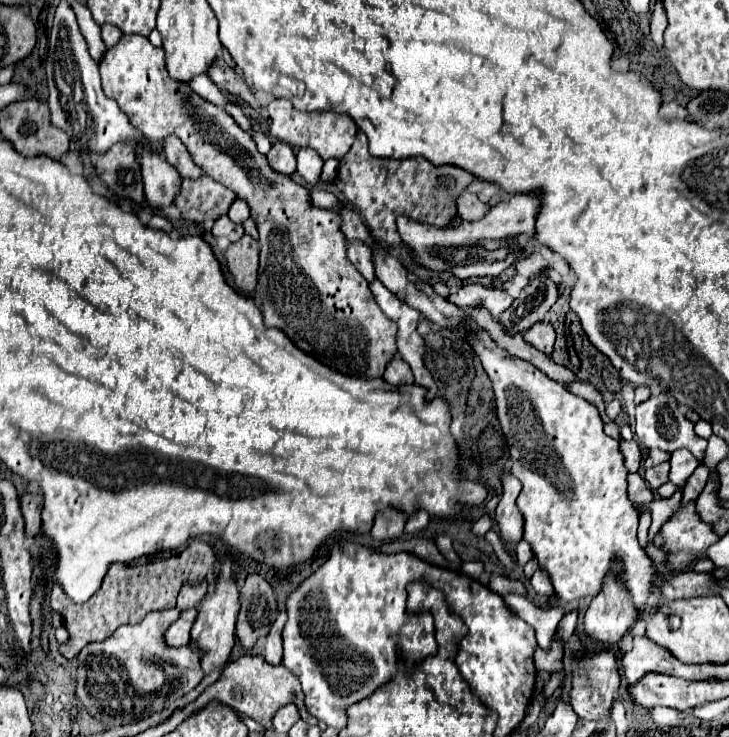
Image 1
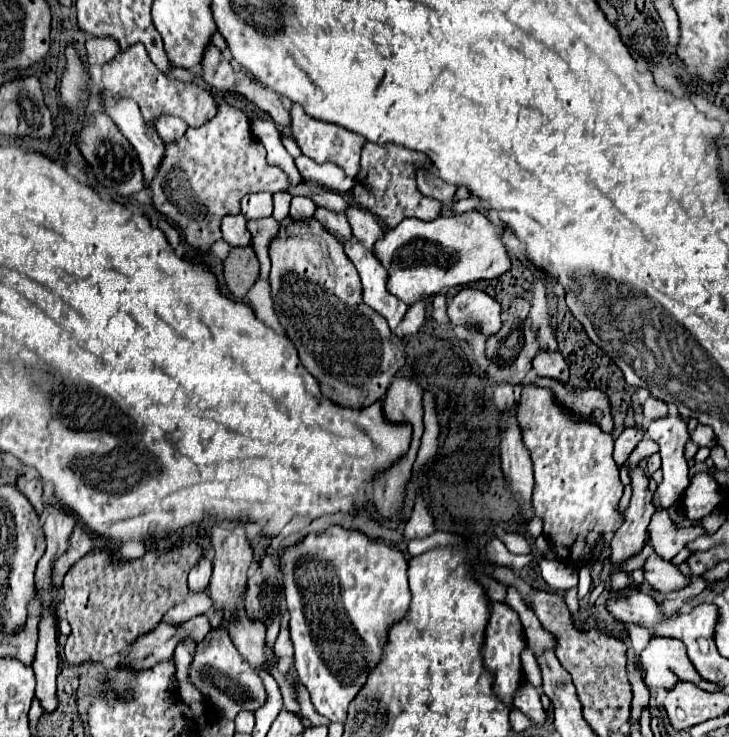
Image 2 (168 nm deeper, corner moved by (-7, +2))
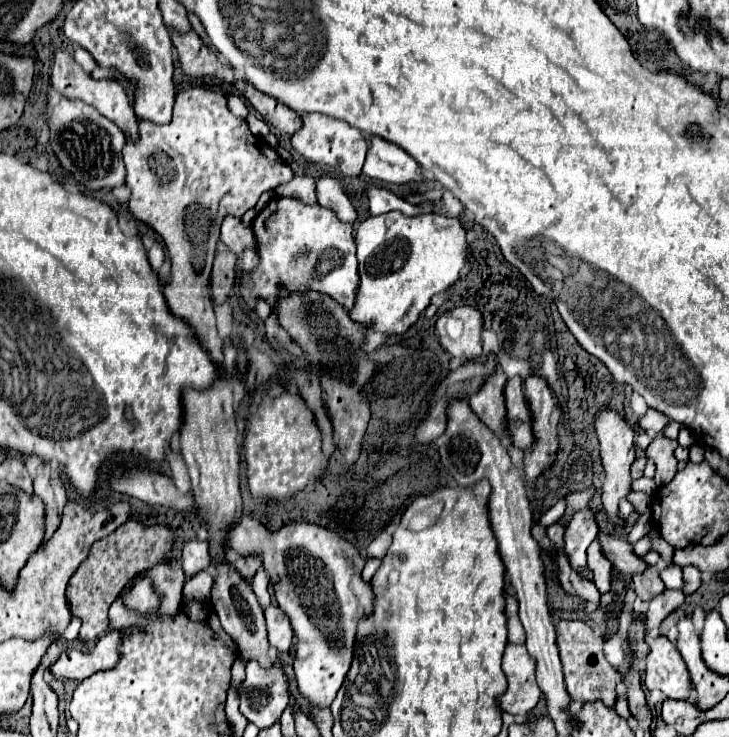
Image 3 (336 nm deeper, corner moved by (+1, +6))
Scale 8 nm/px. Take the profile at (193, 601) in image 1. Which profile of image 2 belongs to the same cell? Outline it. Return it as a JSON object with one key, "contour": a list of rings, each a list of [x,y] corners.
{"contour":[[[204,557],[202,561],[198,561],[198,565],[190,571],[188,575],[188,585],[190,585],[190,591],[192,593],[198,593],[198,591],[204,591],[210,583],[210,575],[212,575],[212,563]]]}

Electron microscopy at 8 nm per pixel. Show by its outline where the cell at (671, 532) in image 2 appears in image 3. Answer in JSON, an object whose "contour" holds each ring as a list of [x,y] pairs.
{"contour":[[[664,589],[664,593],[656,595],[650,601],[650,609],[646,613],[646,629],[658,627],[676,607],[684,603],[684,593],[680,589]]]}

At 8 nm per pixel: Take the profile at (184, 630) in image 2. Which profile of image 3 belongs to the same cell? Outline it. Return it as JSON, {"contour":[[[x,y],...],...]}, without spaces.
{"contour":[[[108,631],[92,651],[82,653],[78,649],[66,649],[58,661],[50,667],[54,679],[82,681],[98,671],[106,671],[118,661],[118,645],[122,643],[122,631]]]}

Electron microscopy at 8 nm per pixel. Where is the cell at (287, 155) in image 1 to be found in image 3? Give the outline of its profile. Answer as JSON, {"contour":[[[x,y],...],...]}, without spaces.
{"contour":[[[226,93],[226,101],[228,101],[228,107],[234,115],[238,115],[242,119],[248,115],[248,107],[242,103],[242,97],[238,97],[234,93]]]}

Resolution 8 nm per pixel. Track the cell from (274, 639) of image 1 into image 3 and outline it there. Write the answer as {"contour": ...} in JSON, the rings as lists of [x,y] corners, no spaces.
{"contour":[[[270,605],[264,609],[266,615],[266,625],[268,625],[268,641],[272,647],[276,647],[280,653],[288,651],[292,645],[292,637],[294,637],[294,629],[290,625],[288,615],[276,607]]]}

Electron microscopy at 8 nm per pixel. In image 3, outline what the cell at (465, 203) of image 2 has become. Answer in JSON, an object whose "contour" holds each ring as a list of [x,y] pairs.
{"contour":[[[368,187],[368,199],[370,199],[370,213],[382,215],[386,211],[400,211],[404,215],[418,215],[426,211],[426,205],[410,205],[404,199],[396,197],[394,193],[380,189],[380,187]]]}

